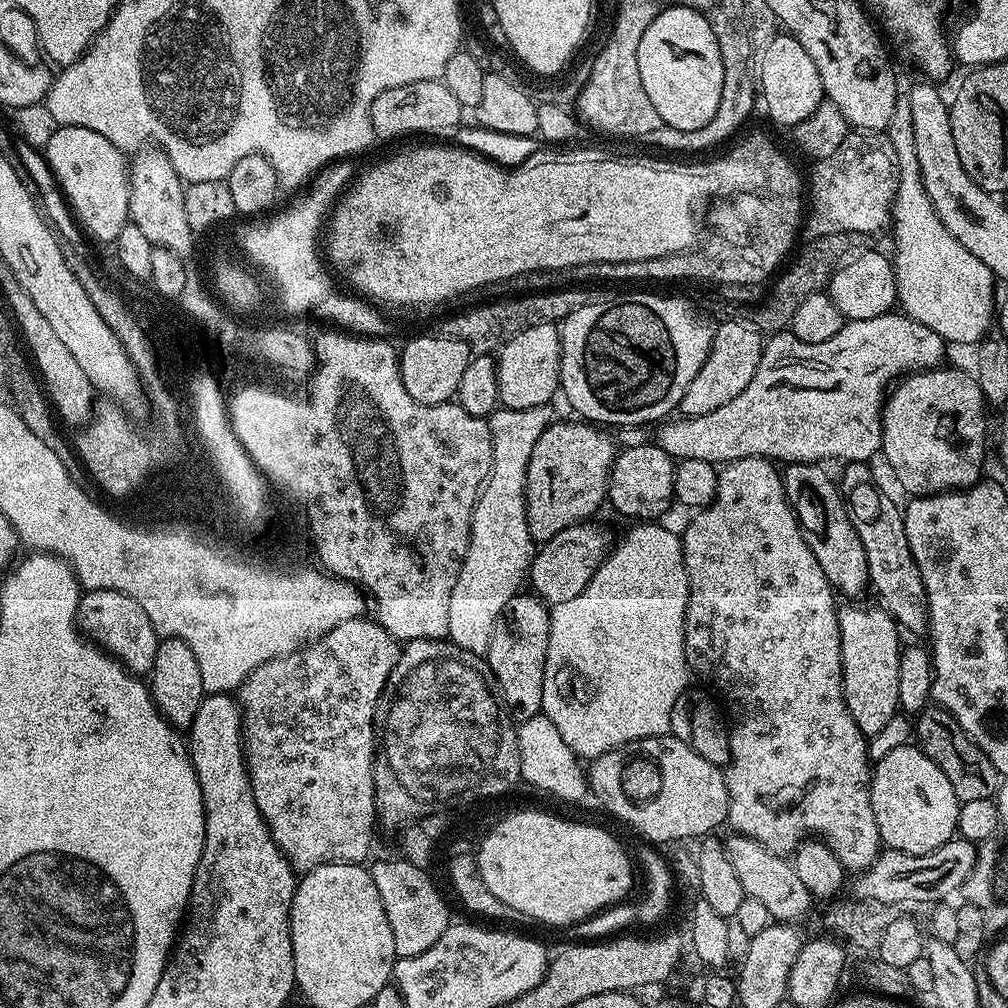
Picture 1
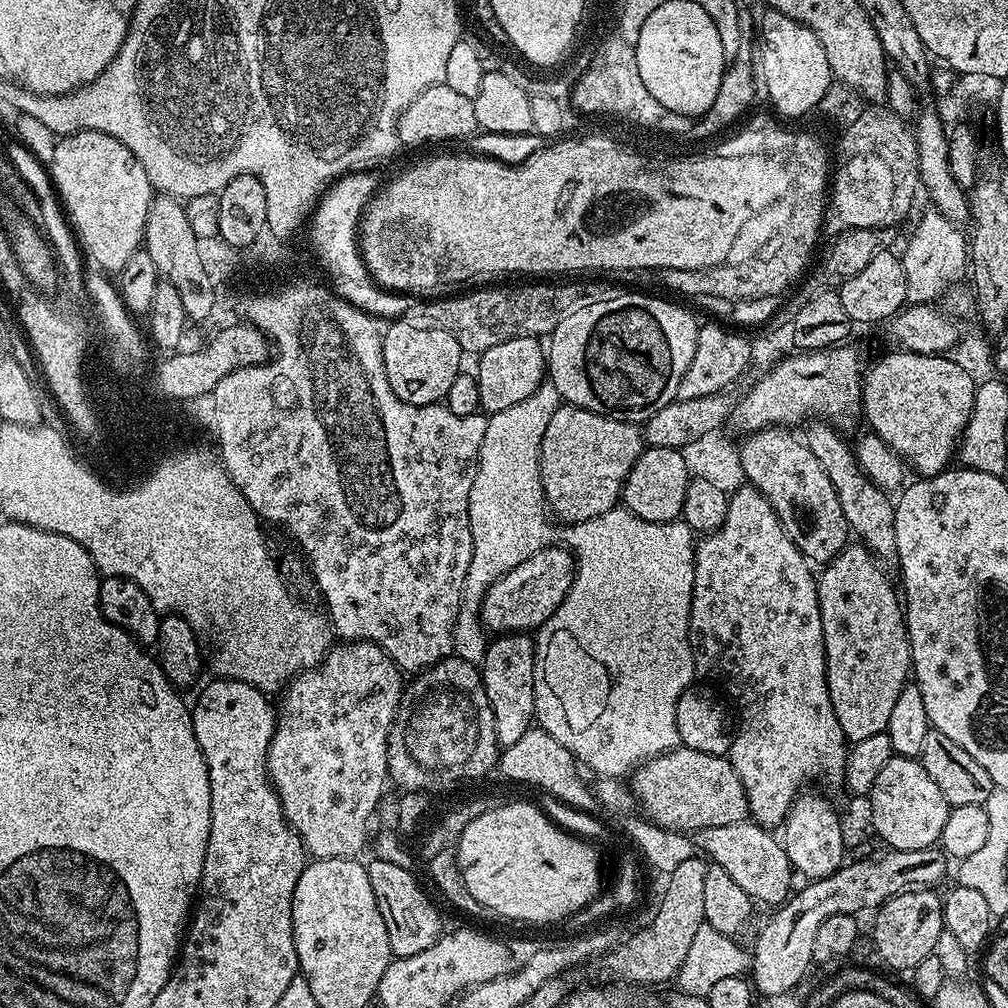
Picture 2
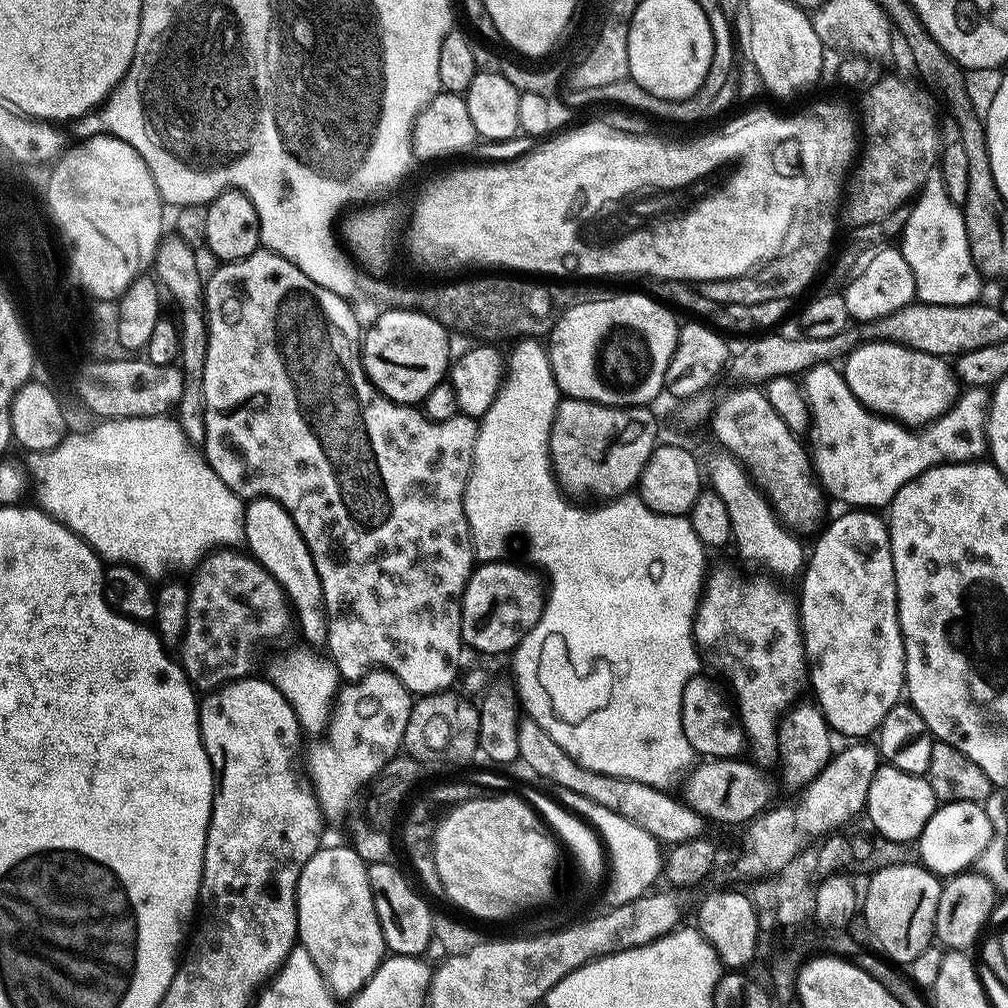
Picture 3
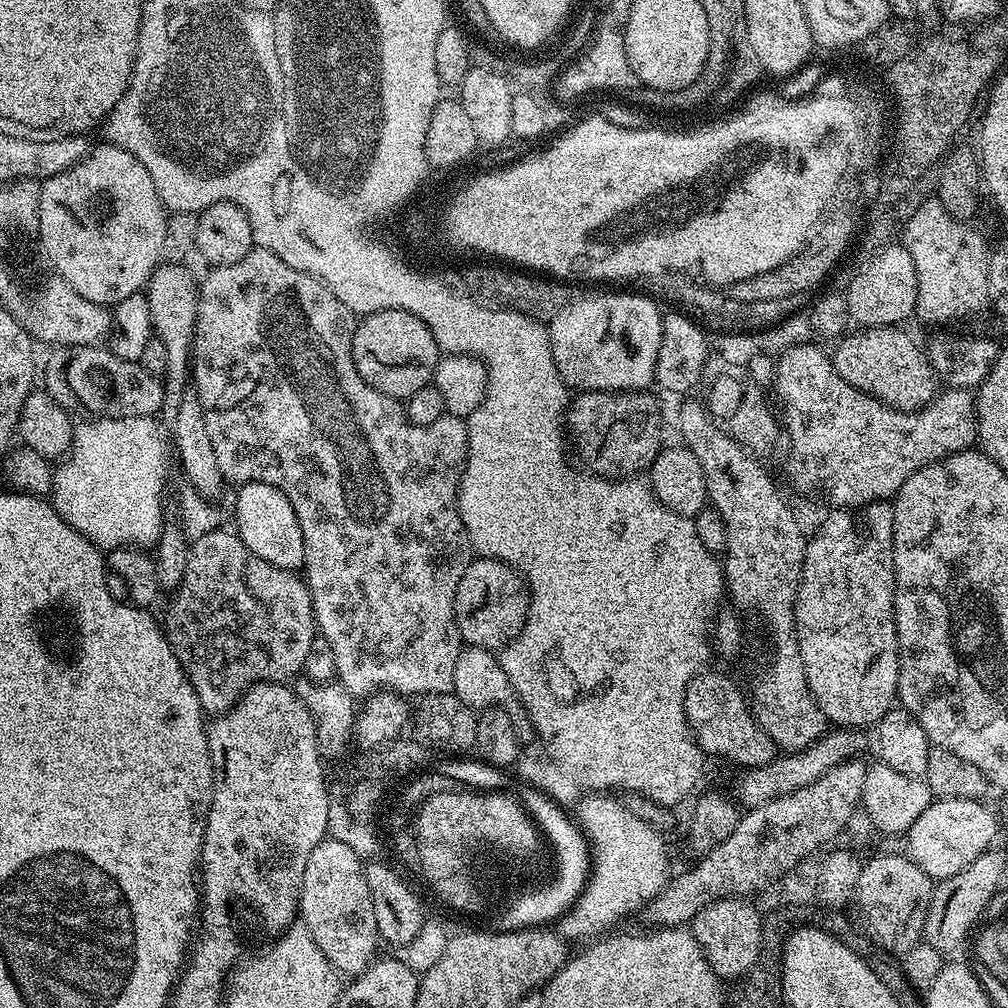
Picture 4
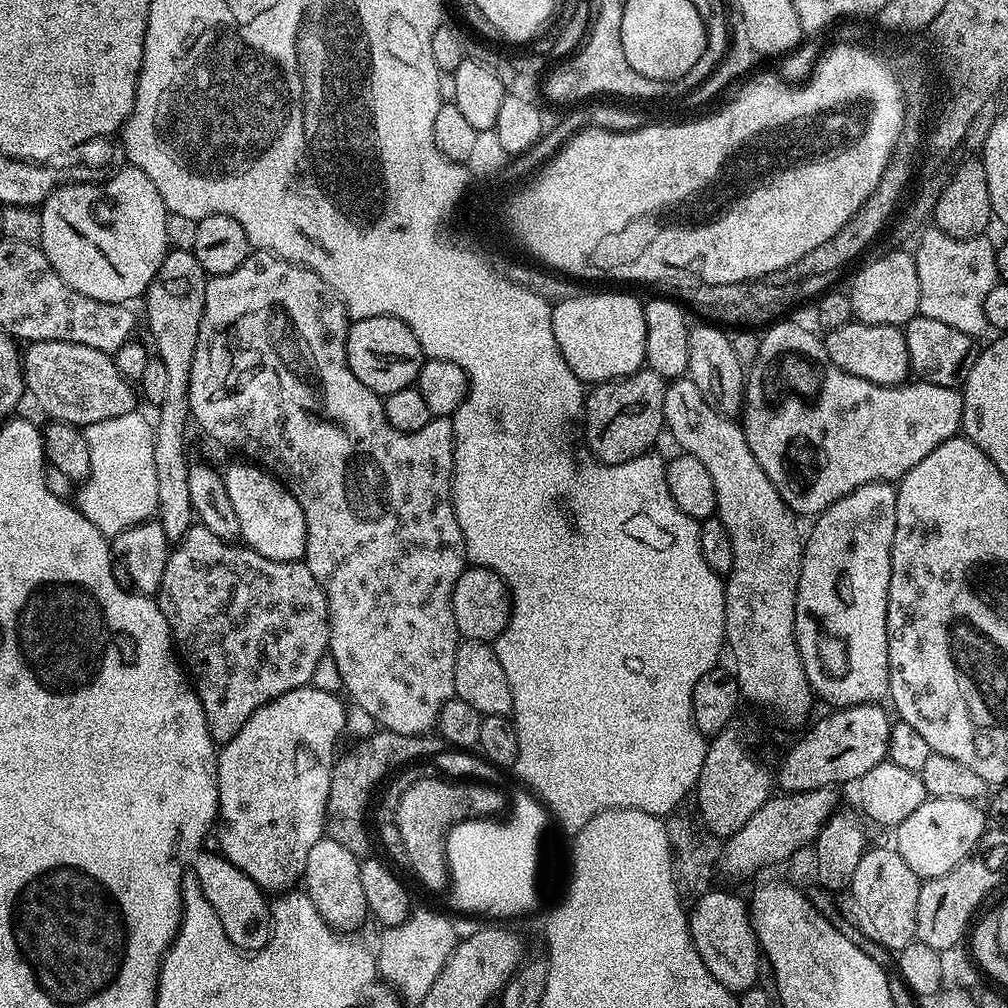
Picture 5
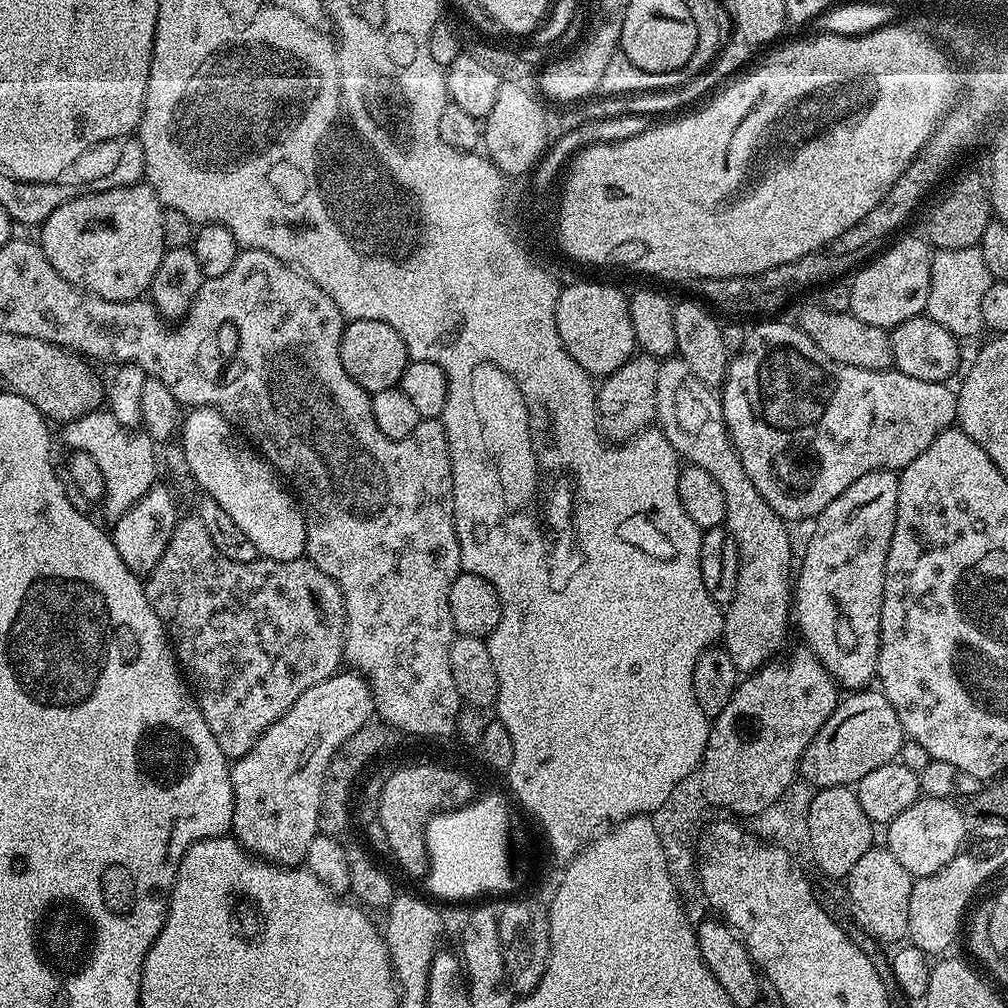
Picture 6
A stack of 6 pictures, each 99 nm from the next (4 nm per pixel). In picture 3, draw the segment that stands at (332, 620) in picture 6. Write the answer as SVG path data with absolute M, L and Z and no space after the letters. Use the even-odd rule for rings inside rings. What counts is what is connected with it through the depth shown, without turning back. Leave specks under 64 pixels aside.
M244 550L208 553L196 565L192 578L188 588L186 630L178 645L178 660L197 689L211 690L230 680L239 680L249 675L248 667L256 652L256 640L276 640L287 630L288 624L290 628L290 605L282 586L278 586L276 579Z

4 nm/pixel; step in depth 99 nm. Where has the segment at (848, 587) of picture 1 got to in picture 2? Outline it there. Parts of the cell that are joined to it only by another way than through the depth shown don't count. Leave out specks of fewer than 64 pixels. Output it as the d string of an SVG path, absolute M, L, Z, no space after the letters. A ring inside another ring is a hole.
M769 426L747 433L741 439L744 441L740 444L740 468L748 479L745 481L770 502L794 546L798 546L809 561L816 563L817 560L824 566L849 543L846 514L842 514L842 502L838 502L830 474L822 470L822 462L810 454L803 439L788 432L791 431L780 426Z

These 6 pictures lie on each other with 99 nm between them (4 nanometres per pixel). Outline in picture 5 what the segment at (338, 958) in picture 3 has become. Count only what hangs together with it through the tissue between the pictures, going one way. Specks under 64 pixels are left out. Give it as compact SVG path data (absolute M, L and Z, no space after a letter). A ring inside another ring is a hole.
M321 838L314 846L314 850L310 850L310 858L306 858L306 870L302 877L303 883L306 885L308 897L314 902L314 906L318 910L318 914L322 914L322 918L327 920L331 928L337 930L356 930L360 923L365 919L369 919L370 913L366 906L366 894L362 894L362 874L360 873L360 860L354 853L346 847L339 845L327 838Z

